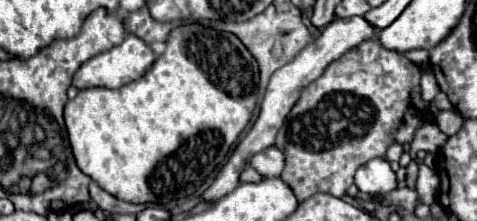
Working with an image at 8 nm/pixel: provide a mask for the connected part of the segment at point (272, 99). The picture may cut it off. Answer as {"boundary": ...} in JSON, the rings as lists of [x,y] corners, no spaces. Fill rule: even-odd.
{"boundary":[[[335,18],[333,22],[329,22],[323,32],[319,34],[319,38],[315,38],[309,46],[305,46],[297,58],[293,58],[293,62],[285,64],[283,68],[279,68],[269,86],[267,86],[267,94],[261,102],[261,110],[259,110],[259,118],[255,120],[255,124],[251,126],[251,130],[247,132],[247,136],[237,144],[237,148],[233,150],[231,158],[227,160],[227,164],[219,170],[217,178],[213,180],[213,184],[203,192],[203,200],[205,202],[215,202],[219,198],[223,198],[225,194],[229,194],[237,184],[239,184],[239,174],[249,168],[249,160],[253,154],[269,148],[275,144],[275,136],[277,136],[277,130],[281,128],[281,122],[285,122],[285,116],[289,114],[289,110],[295,106],[301,90],[313,82],[315,78],[319,78],[325,70],[325,66],[329,66],[329,62],[341,58],[341,54],[349,52],[353,46],[359,46],[361,42],[369,40],[375,36],[375,26],[369,26],[369,22],[365,22],[365,18]]]}

